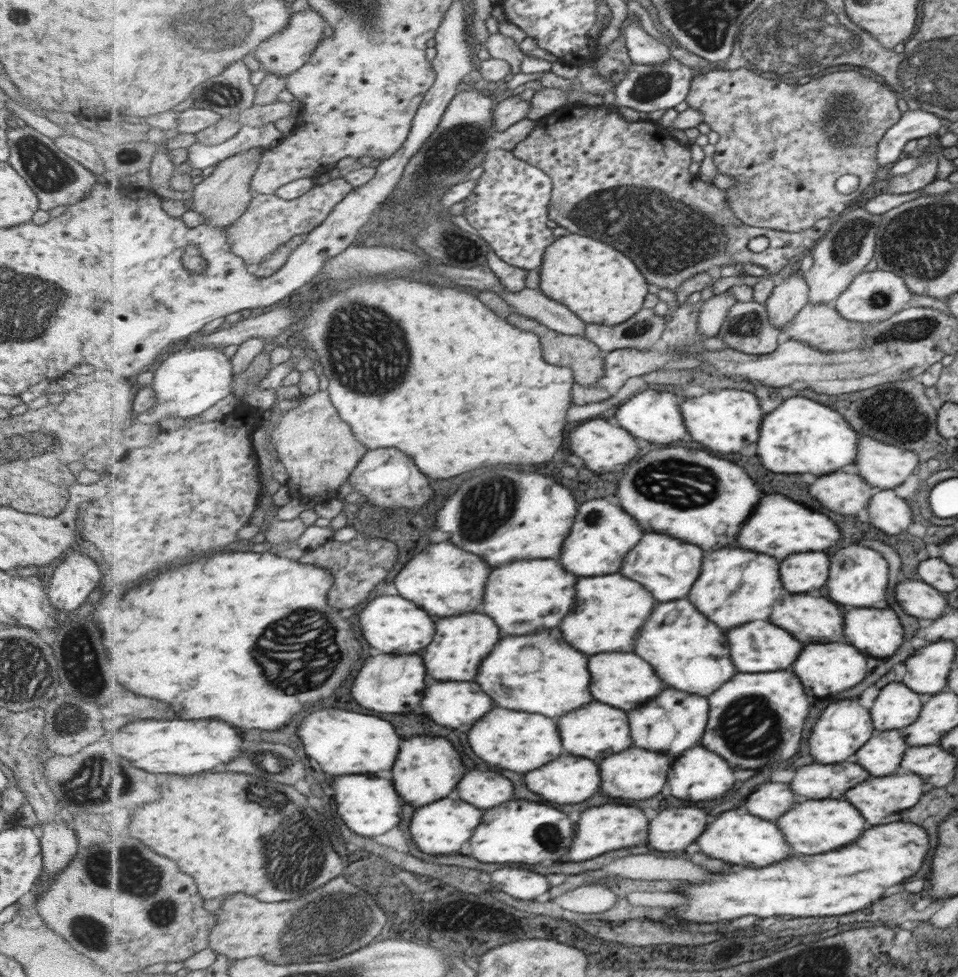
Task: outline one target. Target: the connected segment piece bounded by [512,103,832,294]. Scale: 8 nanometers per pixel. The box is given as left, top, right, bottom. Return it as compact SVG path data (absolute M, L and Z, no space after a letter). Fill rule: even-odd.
M567 104L565 112L557 112L543 122L543 126L534 128L530 135L512 151L516 158L536 167L540 167L553 182L552 202L549 207L550 220L570 232L589 234L597 238L597 230L601 232L601 240L611 246L621 248L637 266L648 283L659 289L677 290L688 279L705 273L715 266L723 268L728 265L759 265L768 273L774 274L788 264L791 258L806 254L828 231L832 220L822 218L812 227L797 233L771 230L744 223L730 206L727 192L712 183L700 180L697 174L691 174L691 150L667 134L655 136L647 128L648 120L629 122L616 108L600 106L595 110L590 106ZM757 236L765 236L769 240L769 249L759 253L749 250L749 242Z

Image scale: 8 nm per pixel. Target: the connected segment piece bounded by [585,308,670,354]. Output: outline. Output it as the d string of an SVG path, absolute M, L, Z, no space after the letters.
M645 308L618 325L586 324L585 337L605 354L626 348L652 349L661 340L669 320L669 315L658 316L652 308Z

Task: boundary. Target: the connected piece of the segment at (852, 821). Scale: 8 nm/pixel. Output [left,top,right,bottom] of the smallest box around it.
[775,800,865,854]

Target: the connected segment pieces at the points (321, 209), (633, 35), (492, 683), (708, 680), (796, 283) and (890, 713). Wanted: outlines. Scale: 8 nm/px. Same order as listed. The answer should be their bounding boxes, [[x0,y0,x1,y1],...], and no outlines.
[[227,177,353,267],[624,21,672,64],[477,634,593,718],[635,598,737,696],[765,271,808,328],[869,682,923,730]]

